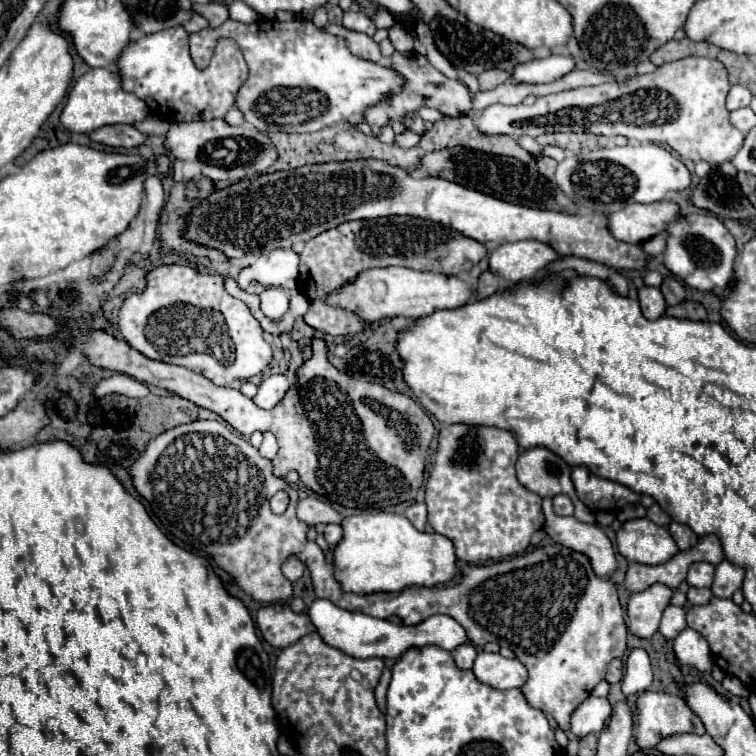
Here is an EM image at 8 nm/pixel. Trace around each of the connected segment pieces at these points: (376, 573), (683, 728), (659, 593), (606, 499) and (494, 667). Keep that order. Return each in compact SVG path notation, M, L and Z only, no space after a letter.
M367 513L345 519L343 541L333 551L335 577L351 593L401 591L411 585L433 587L447 583L457 573L455 545L441 533L417 531L405 515Z
M645 691L645 693L637 699L637 745L639 745L641 749L655 747L655 745L657 745L659 741L663 741L665 737L683 735L683 733L703 735L703 733L705 733L705 725L703 725L701 719L685 705L685 701L683 701L679 695Z
M651 585L645 591L633 593L627 605L629 629L637 637L651 637L661 623L661 615L665 607L671 605L673 589L667 585Z
M575 467L571 477L573 477L577 497L591 511L619 511L627 503L641 503L645 507L651 507L655 503L649 495L641 495L621 483L601 479L585 467Z
M481 651L473 663L475 677L493 689L521 687L527 679L527 669L517 659L505 659L501 653Z

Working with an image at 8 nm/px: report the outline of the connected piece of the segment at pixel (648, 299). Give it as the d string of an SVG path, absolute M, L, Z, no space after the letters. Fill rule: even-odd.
M643 285L639 289L639 303L641 303L641 311L647 319L657 319L665 313L667 305L665 305L665 297L657 287L647 287Z

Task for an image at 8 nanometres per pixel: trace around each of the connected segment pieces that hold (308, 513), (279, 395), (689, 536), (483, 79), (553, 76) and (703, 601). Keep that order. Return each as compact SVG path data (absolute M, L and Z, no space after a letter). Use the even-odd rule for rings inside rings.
M307 497L301 499L297 505L297 517L301 521L305 521L307 525L321 525L321 523L343 523L343 515L339 511L335 511L331 505L315 499L315 497Z
M279 373L271 375L271 377L267 377L267 379L261 381L259 391L257 391L257 395L255 395L253 401L261 409L273 409L285 397L285 393L289 391L289 387L291 387L291 383L289 383L289 379L285 375L279 375Z
M673 521L669 525L669 533L671 533L671 537L675 539L675 543L677 543L677 547L681 551L687 551L689 547L693 547L699 541L699 537L687 525L683 525L683 523L675 523Z
M489 69L489 71L481 73L477 79L479 79L481 91L487 91L487 89L495 89L499 83L509 81L509 73L507 71L499 71L499 69Z
M551 55L547 59L533 59L513 69L513 83L553 83L575 69L575 61L565 55Z
M689 587L687 591L687 599L691 605L707 605L711 601L713 593L711 589L699 589L699 587Z

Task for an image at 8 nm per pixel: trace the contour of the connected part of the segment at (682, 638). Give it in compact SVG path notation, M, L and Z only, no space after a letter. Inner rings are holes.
M687 627L681 631L673 641L673 651L681 663L687 663L699 671L711 671L713 667L709 645L695 629Z

